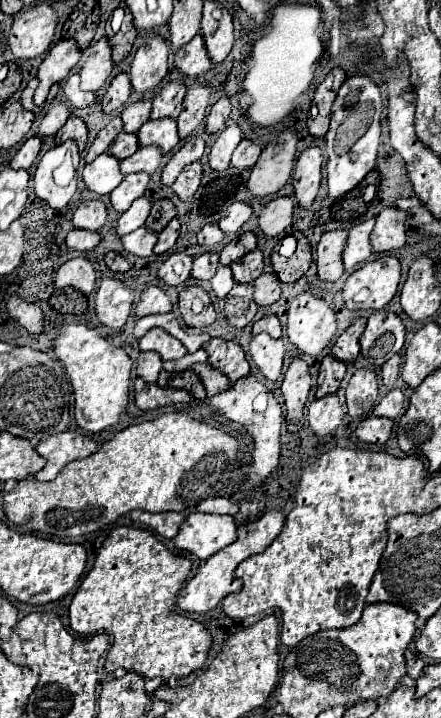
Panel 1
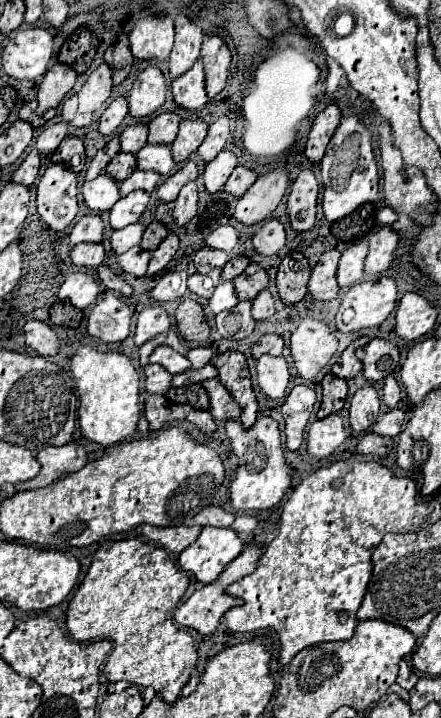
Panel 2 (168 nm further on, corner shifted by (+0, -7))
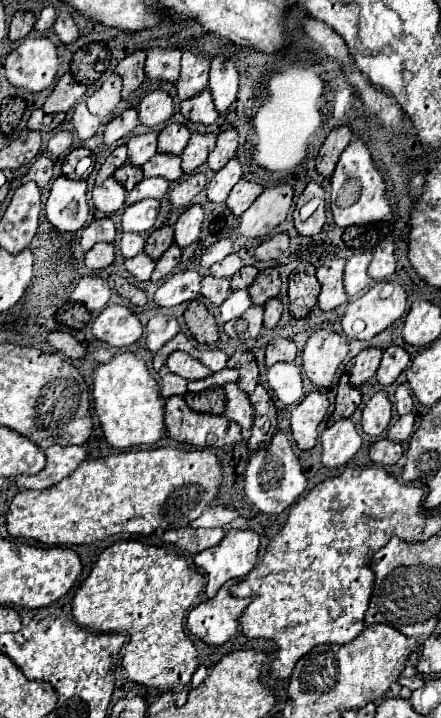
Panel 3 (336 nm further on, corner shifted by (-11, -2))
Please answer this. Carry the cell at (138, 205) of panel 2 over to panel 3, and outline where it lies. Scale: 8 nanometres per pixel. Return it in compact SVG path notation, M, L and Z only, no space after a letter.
M143 199L139 203L133 203L125 207L123 211L123 231L135 231L135 233L149 233L155 225L159 213L159 201L157 199Z

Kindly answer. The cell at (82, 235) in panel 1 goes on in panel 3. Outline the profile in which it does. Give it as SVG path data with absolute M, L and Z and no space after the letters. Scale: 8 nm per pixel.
M99 243L95 245L93 249L89 249L85 253L85 265L89 269L103 269L103 267L109 267L115 259L115 249L113 249L113 243Z

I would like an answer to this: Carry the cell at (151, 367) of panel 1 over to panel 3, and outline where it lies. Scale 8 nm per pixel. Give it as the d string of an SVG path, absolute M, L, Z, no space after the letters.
M167 365L161 367L159 371L161 377L161 395L171 397L171 395L183 395L187 391L187 381L167 369Z

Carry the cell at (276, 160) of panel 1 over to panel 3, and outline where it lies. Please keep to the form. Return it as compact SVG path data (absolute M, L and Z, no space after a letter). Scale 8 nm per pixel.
M289 183L267 187L241 215L239 233L251 239L269 235L279 223L285 221L291 203L293 203L293 187Z

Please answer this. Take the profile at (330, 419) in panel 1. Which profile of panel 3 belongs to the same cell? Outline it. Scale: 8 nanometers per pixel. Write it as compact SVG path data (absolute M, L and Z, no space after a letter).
M339 419L321 433L323 455L321 461L325 467L341 467L359 451L363 439L357 433L351 419Z

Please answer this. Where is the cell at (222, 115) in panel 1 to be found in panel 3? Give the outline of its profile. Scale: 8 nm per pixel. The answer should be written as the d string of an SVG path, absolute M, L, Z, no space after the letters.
M227 129L227 131L219 133L217 147L209 153L209 159L207 159L207 165L213 171L219 171L235 155L235 151L237 151L237 139L239 139L237 129Z

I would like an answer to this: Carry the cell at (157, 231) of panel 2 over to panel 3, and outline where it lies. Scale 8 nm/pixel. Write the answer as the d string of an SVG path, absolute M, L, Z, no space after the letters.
M163 225L159 229L155 229L149 237L147 237L147 243L145 243L145 253L153 259L159 259L163 251L169 249L169 245L173 243L173 229Z

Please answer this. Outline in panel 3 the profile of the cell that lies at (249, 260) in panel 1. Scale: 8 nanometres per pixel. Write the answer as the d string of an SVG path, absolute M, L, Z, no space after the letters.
M267 267L267 269L259 271L259 275L247 287L247 291L249 291L255 305L263 305L267 299L279 295L279 287L281 287L279 273L273 267Z

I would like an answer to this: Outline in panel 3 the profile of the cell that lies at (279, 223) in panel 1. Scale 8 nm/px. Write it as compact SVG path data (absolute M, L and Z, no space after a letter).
M275 233L273 237L263 241L255 249L255 259L257 261L273 261L273 259L281 257L283 253L287 253L287 249L289 249L289 235L287 233Z

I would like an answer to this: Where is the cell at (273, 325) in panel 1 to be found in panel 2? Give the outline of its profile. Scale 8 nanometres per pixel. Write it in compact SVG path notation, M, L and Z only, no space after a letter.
M266 334L260 338L258 344L254 344L252 348L252 356L254 358L260 358L264 354L272 354L272 356L280 356L282 354L282 346L284 346L284 340L276 334Z

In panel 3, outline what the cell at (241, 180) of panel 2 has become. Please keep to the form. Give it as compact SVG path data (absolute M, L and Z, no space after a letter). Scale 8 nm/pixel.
M241 179L229 193L227 197L227 207L231 207L231 211L241 217L249 205L259 197L259 193L263 191L263 187L259 183L253 183L249 179Z

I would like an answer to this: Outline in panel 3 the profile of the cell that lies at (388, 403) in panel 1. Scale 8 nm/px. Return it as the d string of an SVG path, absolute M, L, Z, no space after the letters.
M407 413L407 415L401 415L387 431L387 439L391 441L397 441L397 443L405 443L411 433L413 433L413 425L415 425L415 417L413 413Z

